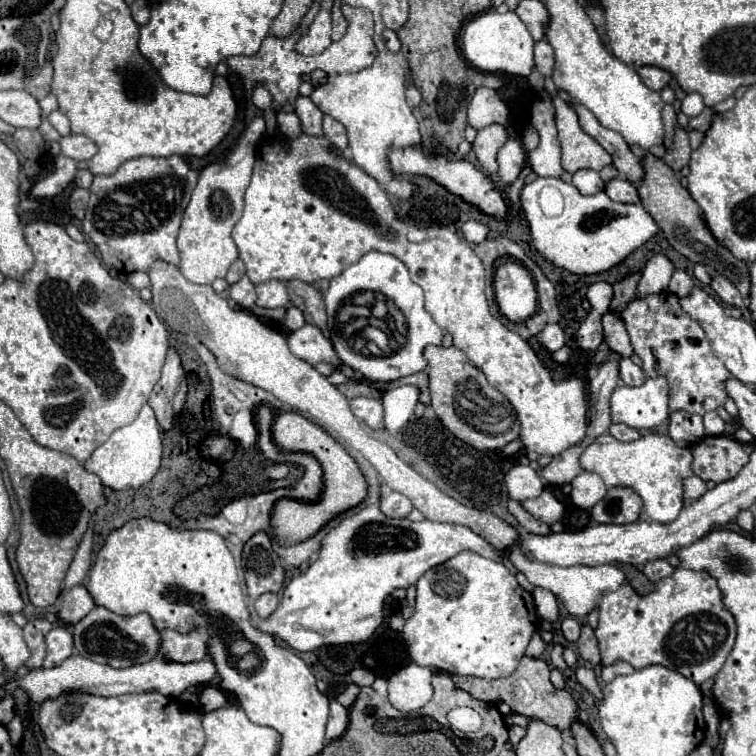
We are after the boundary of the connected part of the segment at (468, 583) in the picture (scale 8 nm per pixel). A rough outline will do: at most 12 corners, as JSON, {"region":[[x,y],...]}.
{"region":[[462,551],[416,583],[416,665],[508,677],[538,613],[504,563]]}

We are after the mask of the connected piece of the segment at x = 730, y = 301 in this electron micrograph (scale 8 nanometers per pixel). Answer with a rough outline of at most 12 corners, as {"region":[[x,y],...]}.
{"region":[[726,277],[712,279],[710,287],[726,305],[744,307],[744,299]]}

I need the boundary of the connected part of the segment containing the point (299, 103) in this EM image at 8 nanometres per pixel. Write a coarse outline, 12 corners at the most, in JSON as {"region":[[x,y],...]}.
{"region":[[310,97],[296,99],[304,133],[322,135],[324,113]]}

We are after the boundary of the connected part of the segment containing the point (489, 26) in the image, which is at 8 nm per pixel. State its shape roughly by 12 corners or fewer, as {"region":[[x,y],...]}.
{"region":[[514,11],[472,17],[462,53],[480,71],[528,77],[534,41]]}

